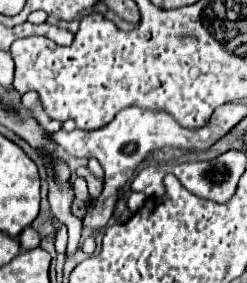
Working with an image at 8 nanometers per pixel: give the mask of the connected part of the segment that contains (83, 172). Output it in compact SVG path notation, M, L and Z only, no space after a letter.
M77 168L77 176L83 176L87 180L87 186L89 186L89 194L91 198L97 198L103 190L103 182L99 178L95 178L87 168Z

